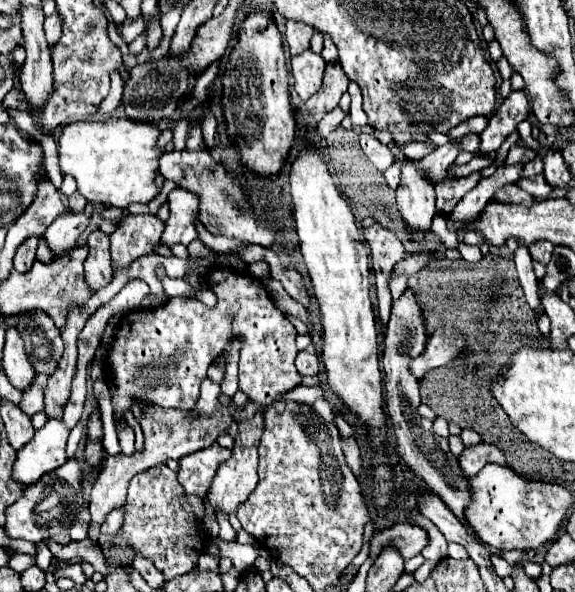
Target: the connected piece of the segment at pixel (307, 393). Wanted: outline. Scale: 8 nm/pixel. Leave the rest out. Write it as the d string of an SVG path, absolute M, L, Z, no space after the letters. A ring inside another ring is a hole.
M296 386L292 390L288 390L286 394L278 396L276 400L284 400L284 402L298 402L298 404L306 404L306 406L312 406L318 398L326 398L326 392L320 388L320 386L314 386L314 388L308 388L308 386Z

